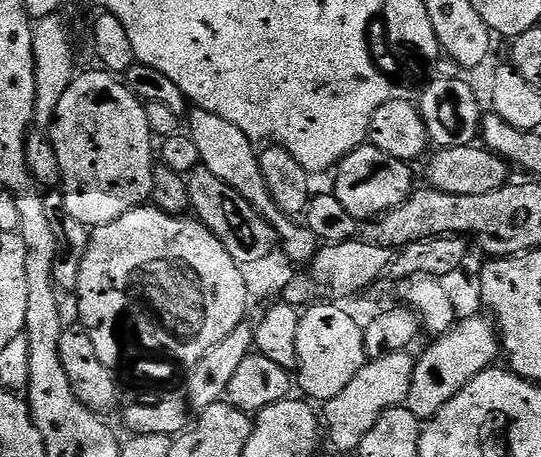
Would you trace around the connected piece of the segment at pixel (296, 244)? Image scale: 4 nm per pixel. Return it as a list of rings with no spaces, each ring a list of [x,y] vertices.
[[[193,108],[187,114],[186,132],[194,139],[194,143],[198,147],[200,164],[205,165],[214,175],[218,175],[218,179],[222,179],[230,187],[234,187],[234,191],[238,191],[238,195],[242,195],[242,199],[246,199],[246,203],[254,206],[271,223],[272,230],[276,232],[277,238],[282,242],[282,249],[284,245],[285,255],[292,261],[310,262],[317,253],[318,240],[303,224],[295,225],[292,222],[295,220],[289,214],[281,211],[274,203],[274,199],[266,187],[266,179],[262,179],[262,167],[257,146],[248,136],[242,131],[238,131],[238,127],[234,127],[234,123],[226,123],[226,119],[222,119],[210,111],[202,111],[197,108]]]

